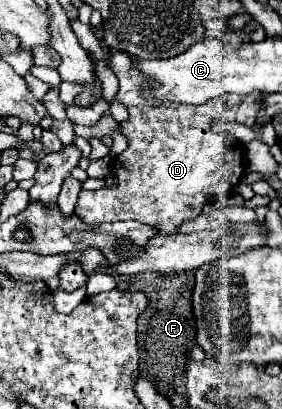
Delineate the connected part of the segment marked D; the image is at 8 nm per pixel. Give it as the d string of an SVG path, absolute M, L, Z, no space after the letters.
M110 51L110 63L112 71L116 73L120 81L118 99L126 105L130 119L120 123L124 135L128 137L128 147L124 153L112 159L112 173L118 183L98 189L98 191L80 191L76 211L74 215L80 217L80 221L88 227L100 227L102 223L110 221L126 221L134 219L140 223L146 223L156 229L160 237L174 235L178 227L202 213L202 207L214 200L214 193L220 191L233 191L241 176L244 175L244 157L242 147L236 147L236 141L226 137L224 133L214 133L212 123L216 123L218 117L234 117L230 111L240 111L238 119L244 119L242 111L252 111L252 119L258 115L258 99L260 95L220 95L208 103L202 105L184 105L184 103L162 103L162 105L148 105L148 101L142 97L142 87L146 85L146 77L136 71L130 63L130 55L124 51Z

